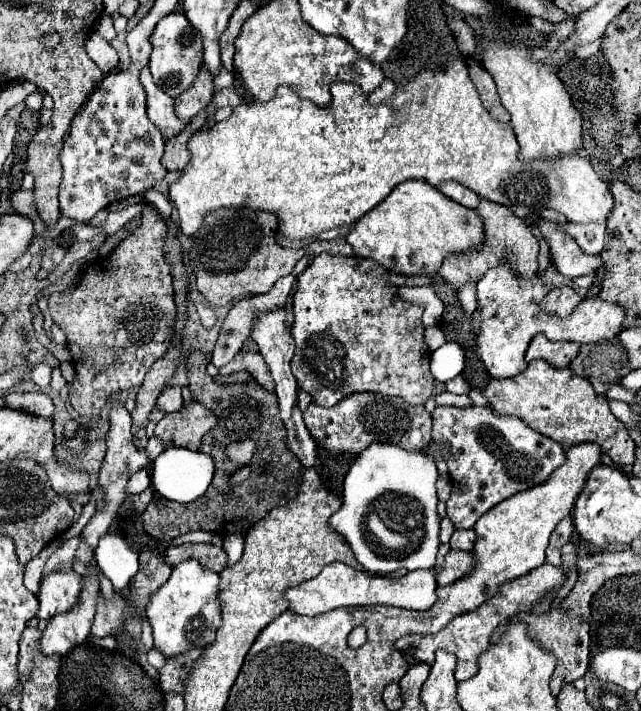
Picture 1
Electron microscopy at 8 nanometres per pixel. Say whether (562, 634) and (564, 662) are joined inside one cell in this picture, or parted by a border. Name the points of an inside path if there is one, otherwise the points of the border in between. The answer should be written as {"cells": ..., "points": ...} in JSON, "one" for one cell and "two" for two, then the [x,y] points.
{"cells":"one","points":[[568,647]]}

